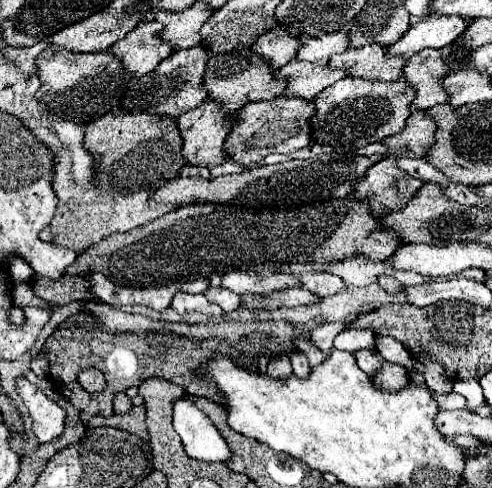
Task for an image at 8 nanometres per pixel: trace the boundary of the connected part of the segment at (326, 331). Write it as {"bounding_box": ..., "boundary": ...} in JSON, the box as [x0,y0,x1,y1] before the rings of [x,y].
{"bounding_box":[310,315,356,351],"boundary":[[[350,315],[350,317],[342,319],[342,321],[330,323],[330,325],[316,327],[316,331],[310,335],[310,341],[312,341],[312,343],[318,347],[318,349],[322,349],[322,351],[330,351],[334,337],[336,337],[336,335],[342,331],[344,323],[346,323],[346,321],[352,321],[352,319],[356,319],[356,315]]]}

